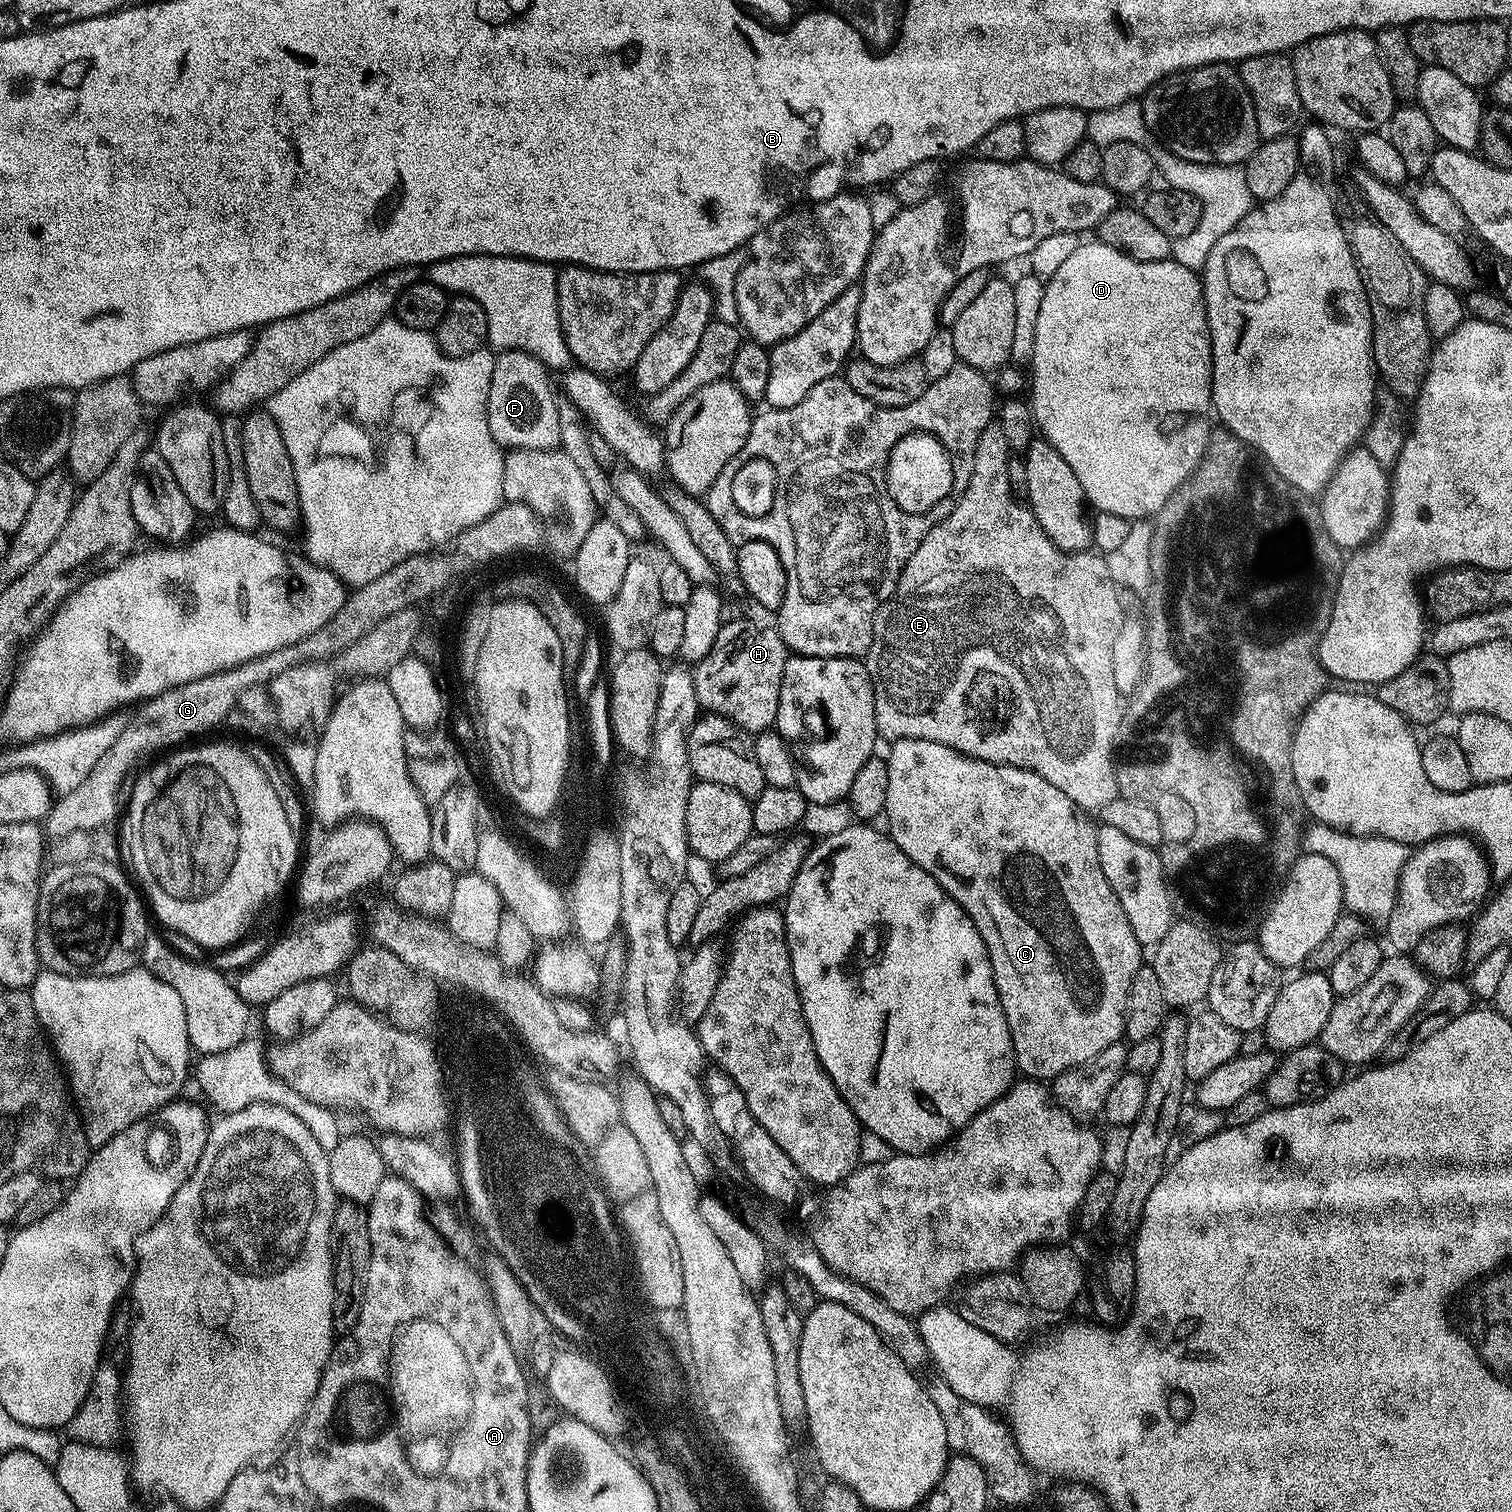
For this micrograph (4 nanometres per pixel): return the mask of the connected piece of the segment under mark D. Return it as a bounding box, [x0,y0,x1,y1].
[1030,242,1214,522]

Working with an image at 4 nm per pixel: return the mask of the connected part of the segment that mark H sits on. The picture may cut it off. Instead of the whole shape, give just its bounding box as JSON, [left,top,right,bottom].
[692,620,788,734]

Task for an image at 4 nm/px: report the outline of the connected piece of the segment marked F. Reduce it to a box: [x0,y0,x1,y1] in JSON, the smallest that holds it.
[488,350,559,450]

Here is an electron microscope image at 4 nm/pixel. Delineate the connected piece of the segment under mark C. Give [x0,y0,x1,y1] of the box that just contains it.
[883,740,1142,1082]

